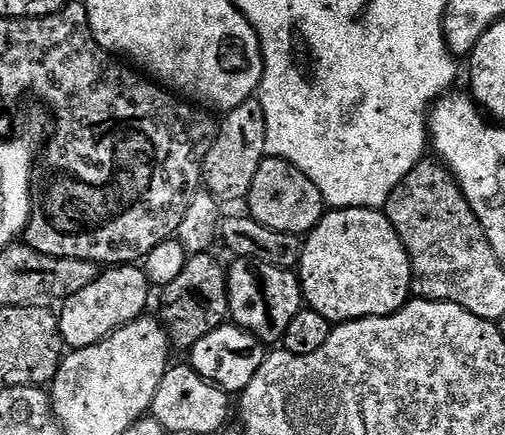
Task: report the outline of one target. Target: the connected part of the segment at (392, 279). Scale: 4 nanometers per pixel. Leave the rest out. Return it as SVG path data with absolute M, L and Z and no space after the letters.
M334 209L304 238L299 280L303 301L331 323L390 317L409 304L413 268L407 251L384 212Z

